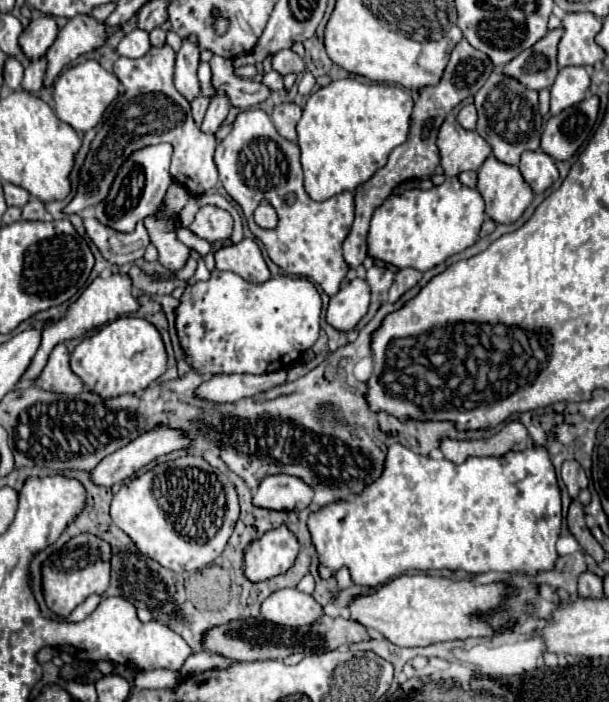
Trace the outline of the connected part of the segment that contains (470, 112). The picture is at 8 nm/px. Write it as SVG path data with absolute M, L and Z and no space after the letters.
M466 104L460 112L458 112L458 122L462 128L466 130L474 130L476 128L476 108L474 104Z

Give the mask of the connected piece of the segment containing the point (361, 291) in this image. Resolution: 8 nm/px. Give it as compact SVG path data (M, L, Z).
M360 278L348 282L340 288L336 296L330 298L326 320L340 332L350 332L366 316L370 306L371 292L368 284Z

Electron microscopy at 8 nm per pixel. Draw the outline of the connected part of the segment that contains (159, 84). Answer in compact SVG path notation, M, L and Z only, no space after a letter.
M170 46L152 48L144 58L118 58L114 64L114 74L124 86L120 100L120 110L116 116L110 116L108 122L100 126L96 132L90 150L80 166L78 188L74 198L62 210L64 214L80 214L86 208L94 208L98 202L106 198L110 186L114 184L114 174L118 174L122 162L134 152L142 150L142 146L152 146L160 142L172 144L172 178L186 186L186 190L194 196L206 194L218 182L218 170L214 164L216 138L214 134L204 134L192 120L190 102L174 88L172 70L174 70L174 50Z

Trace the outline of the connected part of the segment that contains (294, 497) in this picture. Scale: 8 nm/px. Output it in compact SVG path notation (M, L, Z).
M288 474L266 476L254 492L254 504L270 510L302 510L312 502L314 490Z

